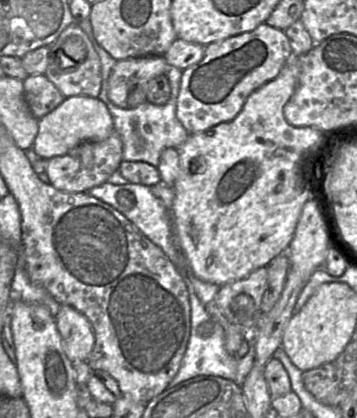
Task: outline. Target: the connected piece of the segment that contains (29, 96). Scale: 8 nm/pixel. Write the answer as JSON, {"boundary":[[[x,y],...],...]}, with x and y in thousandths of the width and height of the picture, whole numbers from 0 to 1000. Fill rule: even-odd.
{"boundary":[[[126,177],[84,179],[64,201],[67,237],[106,287],[160,258],[182,237]]]}

